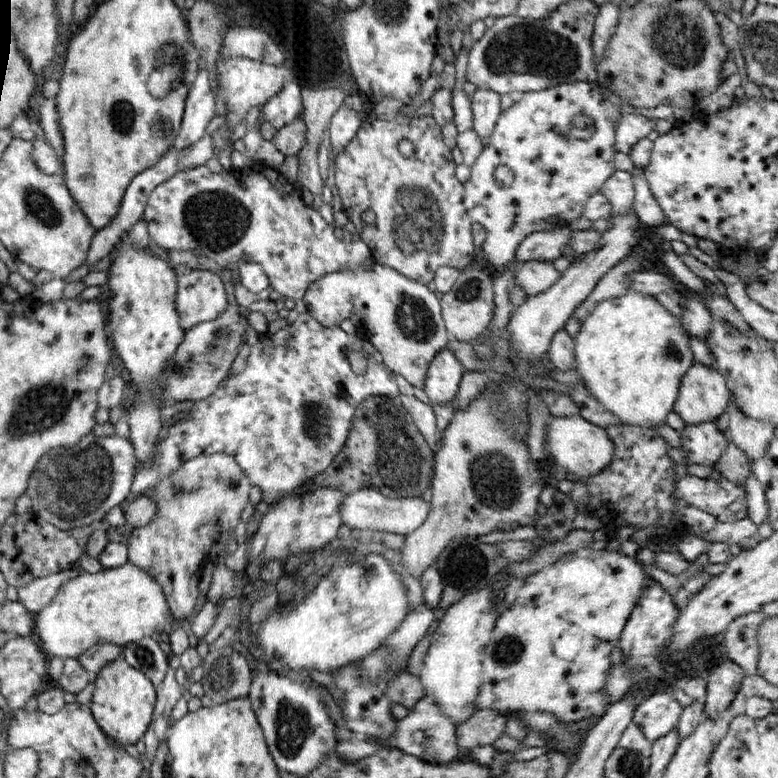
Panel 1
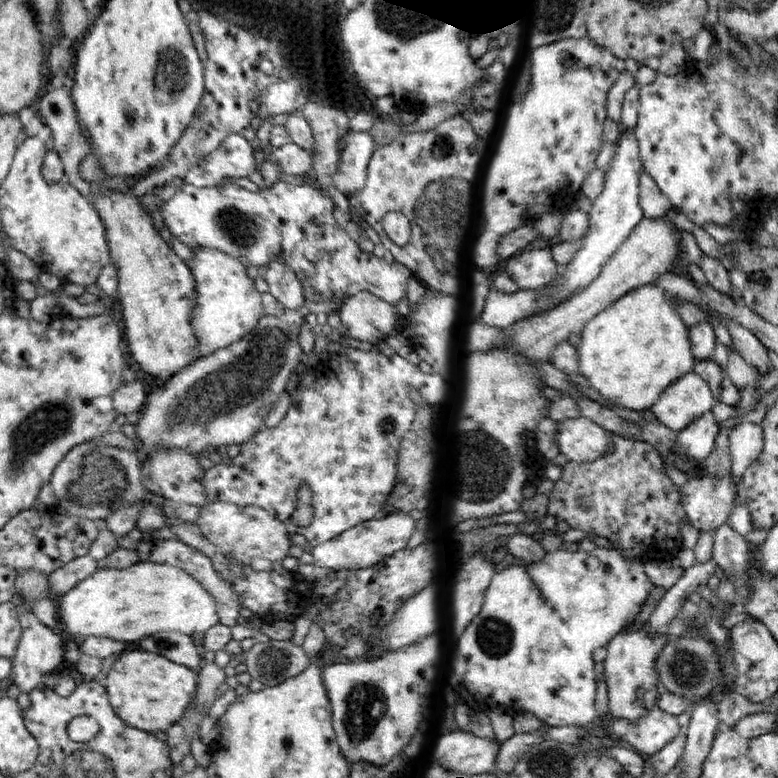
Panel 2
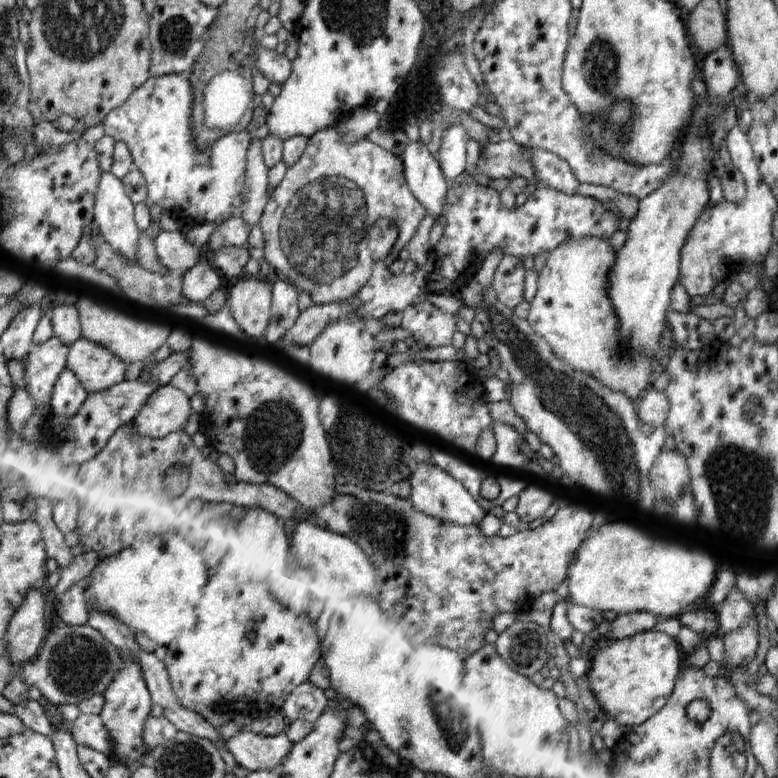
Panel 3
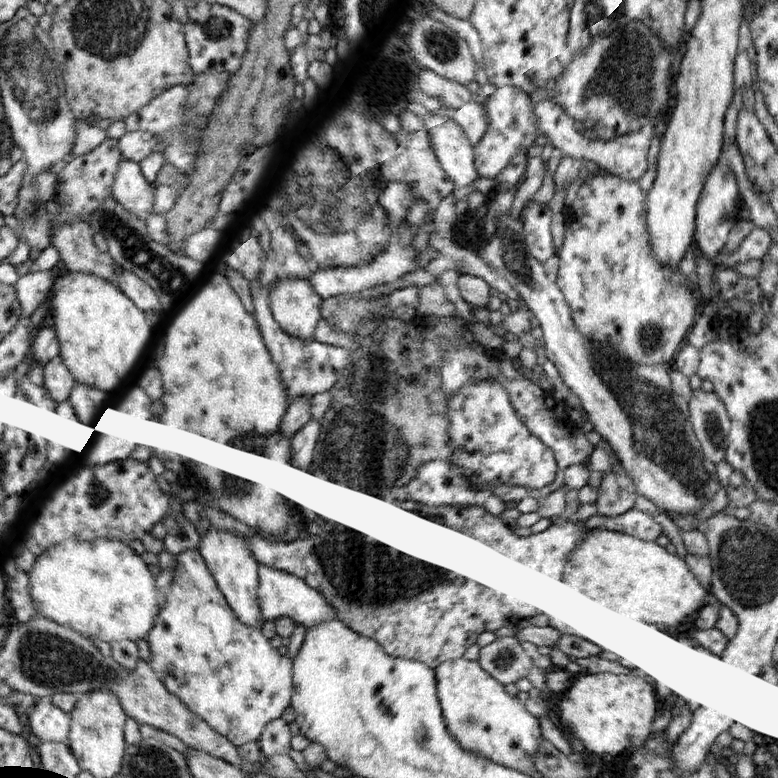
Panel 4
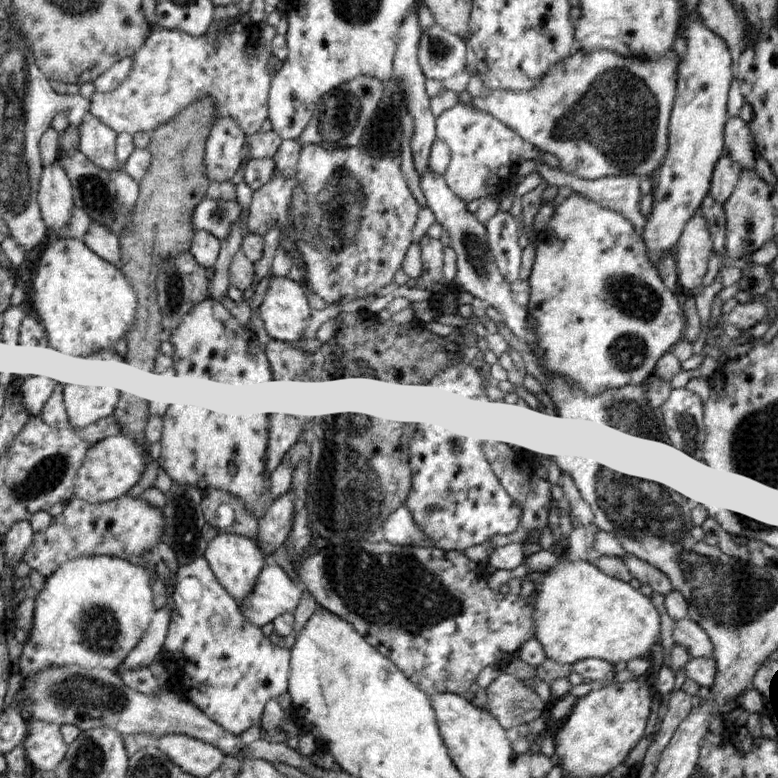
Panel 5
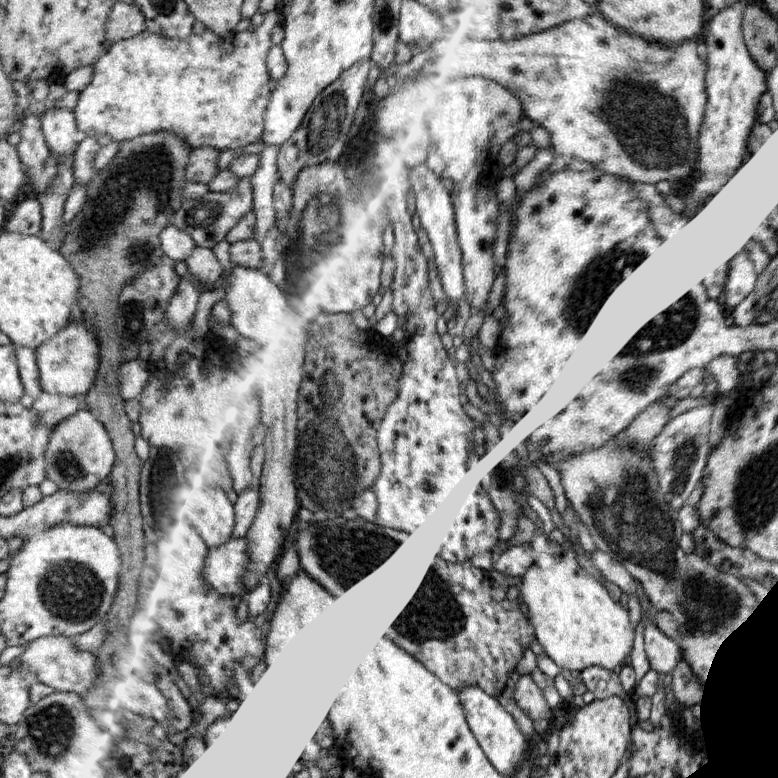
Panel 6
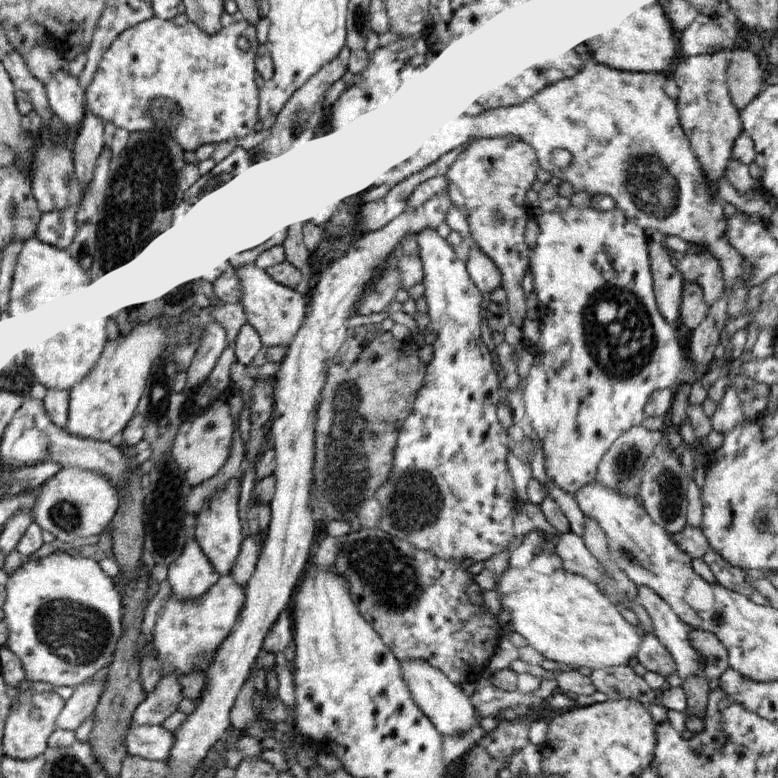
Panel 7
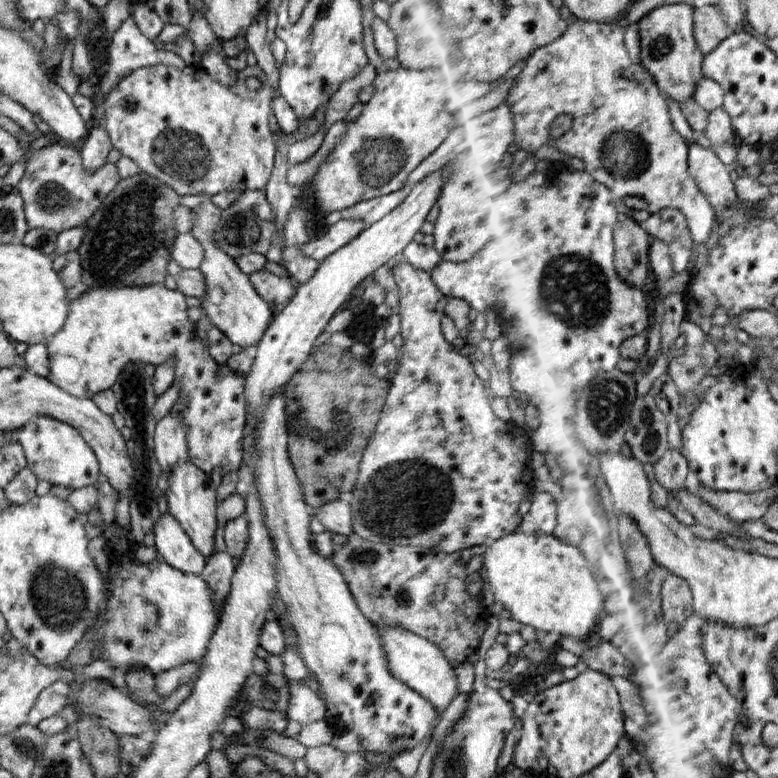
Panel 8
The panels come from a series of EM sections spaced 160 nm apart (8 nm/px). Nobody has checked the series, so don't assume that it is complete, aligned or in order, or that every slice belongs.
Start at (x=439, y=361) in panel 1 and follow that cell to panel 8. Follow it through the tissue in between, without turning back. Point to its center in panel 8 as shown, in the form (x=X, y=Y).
(x=233, y=305)

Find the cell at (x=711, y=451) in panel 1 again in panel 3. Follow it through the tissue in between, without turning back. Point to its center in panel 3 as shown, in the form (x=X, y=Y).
(x=68, y=396)

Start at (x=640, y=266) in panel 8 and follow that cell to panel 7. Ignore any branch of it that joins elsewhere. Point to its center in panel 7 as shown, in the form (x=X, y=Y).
(x=669, y=284)

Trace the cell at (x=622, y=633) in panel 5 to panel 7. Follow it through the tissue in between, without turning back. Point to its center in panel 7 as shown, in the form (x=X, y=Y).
(x=562, y=615)

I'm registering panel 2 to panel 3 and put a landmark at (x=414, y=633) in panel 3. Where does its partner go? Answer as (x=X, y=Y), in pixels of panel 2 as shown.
(x=387, y=649)

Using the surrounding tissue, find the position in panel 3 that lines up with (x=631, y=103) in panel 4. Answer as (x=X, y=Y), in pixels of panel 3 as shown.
(x=610, y=162)

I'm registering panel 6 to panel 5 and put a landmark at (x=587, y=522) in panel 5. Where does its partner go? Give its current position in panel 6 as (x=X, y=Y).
(x=580, y=526)

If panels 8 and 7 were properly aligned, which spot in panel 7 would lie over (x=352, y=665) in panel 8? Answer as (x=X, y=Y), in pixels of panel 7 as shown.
(x=343, y=673)

